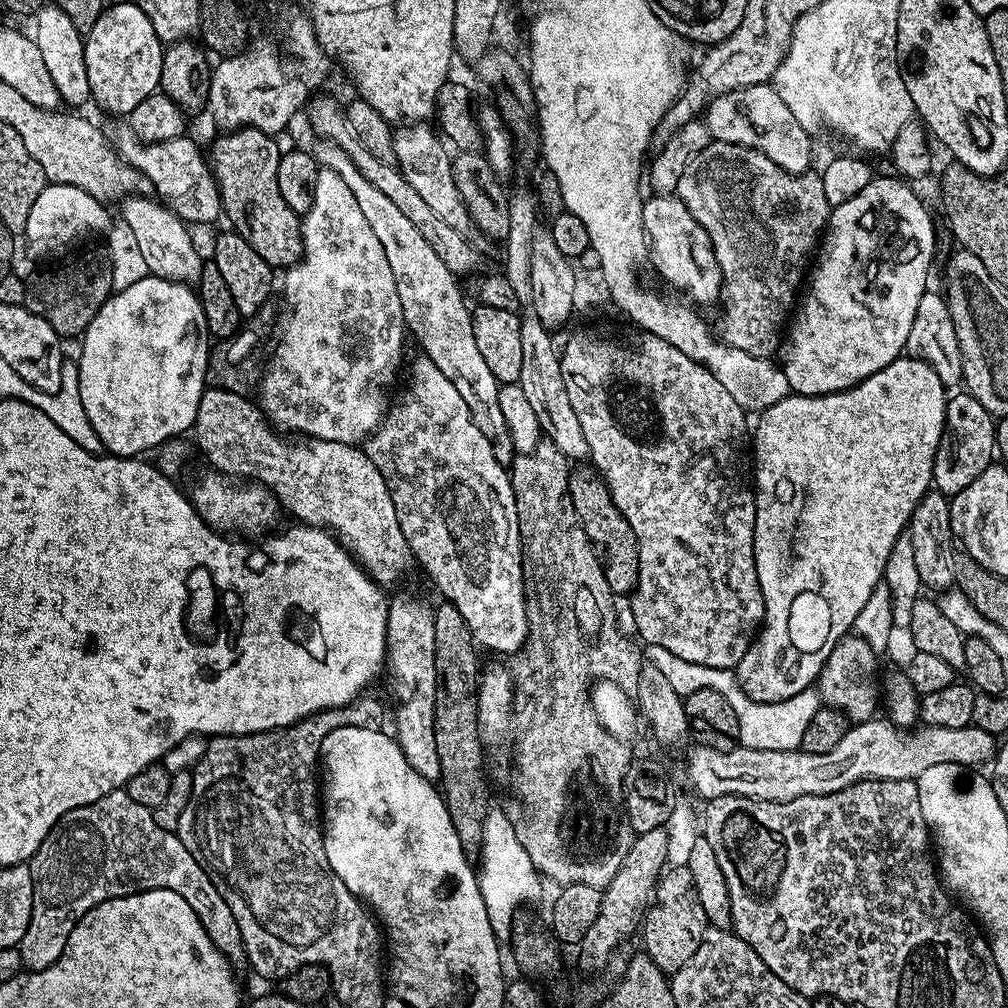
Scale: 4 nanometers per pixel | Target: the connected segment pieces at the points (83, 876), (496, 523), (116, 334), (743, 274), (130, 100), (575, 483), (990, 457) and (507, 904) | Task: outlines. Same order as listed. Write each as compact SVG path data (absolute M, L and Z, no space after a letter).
M127 790L98 797L81 808L70 810L46 834L30 861L34 902L30 926L18 945L21 965L27 971L46 970L64 952L77 922L102 902L155 888L174 890L198 914L206 934L229 961L243 961L244 943L230 906L218 894L214 882L186 850L176 832L167 832L154 822L146 806L138 806Z
M420 358L412 368L412 381L408 389L400 396L396 405L387 409L384 421L377 431L373 432L366 441L366 451L370 462L378 466L378 474L386 482L390 490L390 498L394 498L394 510L398 514L398 522L402 526L402 534L408 543L415 561L424 566L428 571L436 588L441 592L443 599L458 606L462 618L466 618L466 626L470 626L470 634L481 649L489 648L492 652L510 652L516 654L528 639L528 602L524 595L524 554L520 550L520 527L518 526L518 510L514 502L514 490L509 469L495 458L492 444L487 440L487 435L482 428L472 424L470 410L463 402L462 397L455 389L454 382L450 382L445 374L438 370L438 366L430 359Z
M146 275L138 282L134 282L121 292L115 293L94 314L90 326L84 331L80 344L80 360L78 359L78 390L82 394L82 410L86 410L86 418L90 418L90 426L94 426L94 434L98 434L101 449L114 456L143 457L144 452L151 448L159 449L168 443L183 437L183 432L191 433L196 427L198 406L202 402L202 394L208 379L208 354L210 351L210 337L204 311L200 305L200 297L189 285L178 284L174 280L163 280L161 276Z
M712 140L701 152L692 155L686 170L682 170L682 178L678 178L675 195L679 196L686 210L690 210L692 217L706 230L720 267L724 325L719 335L726 344L744 350L747 354L771 357L771 352L775 353L781 347L786 321L797 303L796 287L800 279L806 276L804 263L812 247L815 244L817 247L819 236L828 223L830 207L822 186L821 173L816 170L787 172L756 148Z
M134 2L128 4L116 4L105 7L104 13L94 22L82 40L82 51L86 58L86 78L91 99L97 100L113 117L124 118L128 113L142 102L151 92L160 87L160 75L162 74L162 58L165 45L160 43L158 34L150 22L150 18Z
M584 466L573 467L568 473L568 493L574 502L574 510L578 514L586 538L592 543L592 549L600 559L606 586L610 586L613 597L627 597L636 589L638 582L640 543L636 541L634 530L630 530L630 522L626 522L622 510L618 510L607 484L604 483L604 477L591 471L588 473L580 467Z
M960 390L957 396L948 396L946 418L944 419L944 433L934 458L932 483L935 491L949 498L958 495L982 470L986 470L994 462L997 455L996 442L997 421L991 412L988 412L978 402L978 398L971 396L966 390Z
M493 807L483 824L483 842L478 857L478 877L487 917L498 940L507 941L514 932L512 922L519 906L536 901L542 894L543 879L517 838L516 826L507 814Z

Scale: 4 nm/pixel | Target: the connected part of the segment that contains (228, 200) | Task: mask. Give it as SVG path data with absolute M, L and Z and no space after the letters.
M238 128L220 137L212 144L210 165L216 184L220 189L222 209L225 219L228 218L233 231L246 238L250 246L261 255L262 260L275 269L292 267L304 253L302 220L299 213L287 205L278 187L278 162L282 148L275 144L273 137L260 128Z

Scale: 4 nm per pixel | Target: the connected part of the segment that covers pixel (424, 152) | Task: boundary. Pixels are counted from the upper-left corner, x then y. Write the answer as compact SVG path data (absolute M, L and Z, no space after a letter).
M414 122L399 127L393 133L397 167L403 178L414 187L440 219L467 239L473 247L481 252L487 251L487 246L490 246L489 239L475 224L456 186L451 153L448 154L447 145L436 132L436 135L434 134L430 127L432 126L424 122Z

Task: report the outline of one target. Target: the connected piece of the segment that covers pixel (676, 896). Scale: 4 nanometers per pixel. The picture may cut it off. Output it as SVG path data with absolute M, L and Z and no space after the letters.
M687 866L669 867L656 882L655 895L651 899L642 919L644 930L643 955L650 957L654 966L666 974L675 974L694 958L698 946L704 941L710 927L706 910L702 910L702 901L694 884L694 874Z

